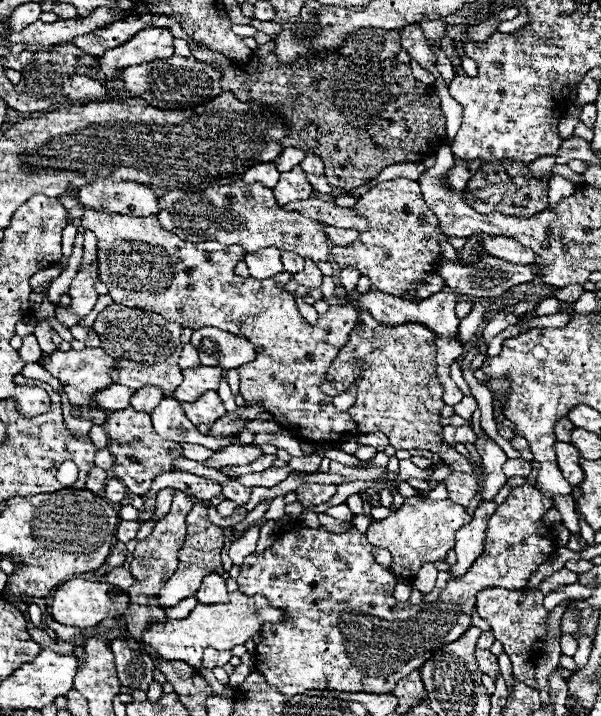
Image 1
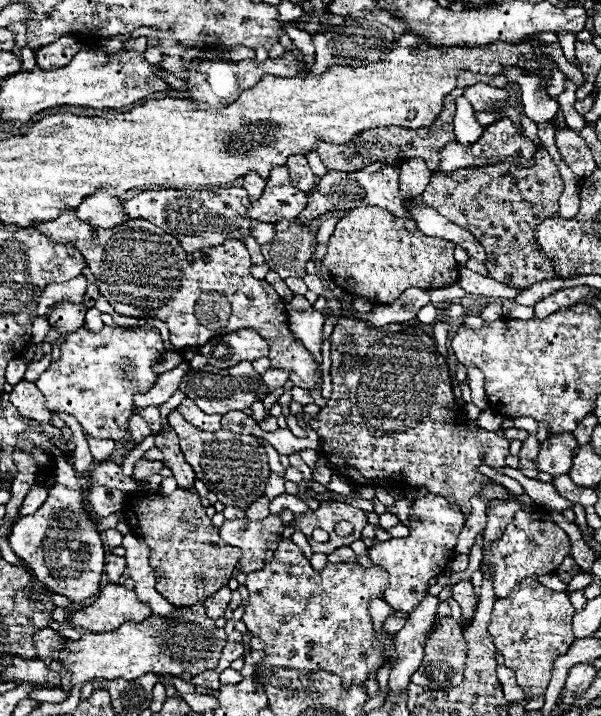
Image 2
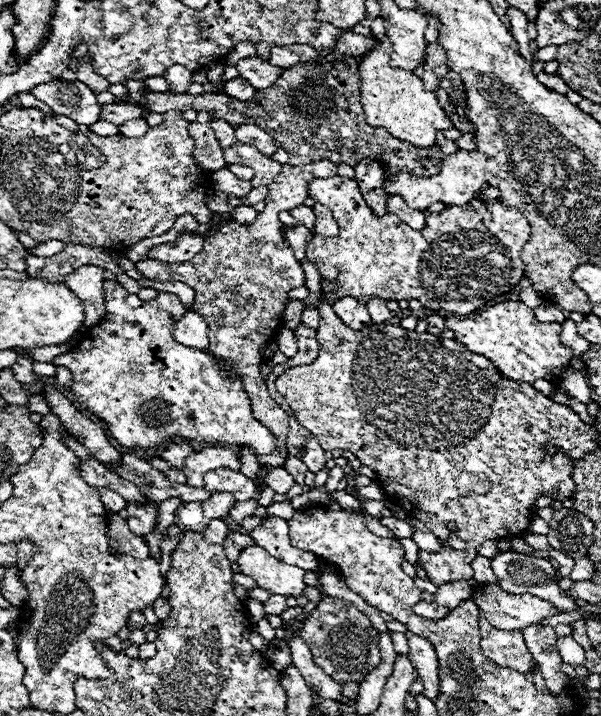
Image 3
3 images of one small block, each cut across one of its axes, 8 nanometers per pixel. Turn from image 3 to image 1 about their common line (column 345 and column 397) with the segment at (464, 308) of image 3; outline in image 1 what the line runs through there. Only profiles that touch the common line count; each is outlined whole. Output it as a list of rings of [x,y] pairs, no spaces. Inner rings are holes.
[[[394,178],[380,182],[358,198],[354,210],[368,218],[370,230],[360,232],[358,242],[350,246],[332,246],[332,256],[338,268],[358,268],[362,276],[372,280],[370,288],[374,292],[386,292],[392,296],[402,296],[406,290],[416,290],[416,284],[424,274],[436,272],[436,266],[440,264],[438,218],[426,206],[416,180]]]

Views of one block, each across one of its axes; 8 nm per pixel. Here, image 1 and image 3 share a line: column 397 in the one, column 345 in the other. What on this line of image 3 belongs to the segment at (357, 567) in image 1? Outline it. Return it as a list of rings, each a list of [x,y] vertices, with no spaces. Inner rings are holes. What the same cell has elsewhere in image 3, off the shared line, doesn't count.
[[[324,596],[322,602],[310,612],[308,620],[302,628],[302,638],[312,652],[314,664],[328,674],[334,682],[356,682],[362,684],[370,670],[380,664],[380,648],[378,648],[378,630],[370,628],[370,620],[354,606],[342,602],[340,598]]]

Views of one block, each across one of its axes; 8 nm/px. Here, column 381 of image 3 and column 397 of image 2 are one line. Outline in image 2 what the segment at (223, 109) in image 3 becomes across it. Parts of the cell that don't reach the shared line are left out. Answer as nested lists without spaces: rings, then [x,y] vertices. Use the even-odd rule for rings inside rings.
[[[444,98],[444,110],[436,118],[434,124],[426,128],[396,128],[396,126],[382,126],[374,130],[362,130],[354,140],[346,144],[330,144],[324,140],[318,140],[314,144],[314,150],[320,154],[322,162],[328,170],[353,172],[362,170],[362,166],[370,166],[370,162],[384,162],[384,164],[402,164],[406,158],[424,158],[424,162],[430,166],[430,170],[438,170],[438,150],[446,146],[448,142],[456,142],[452,118],[454,118],[454,98]]]

